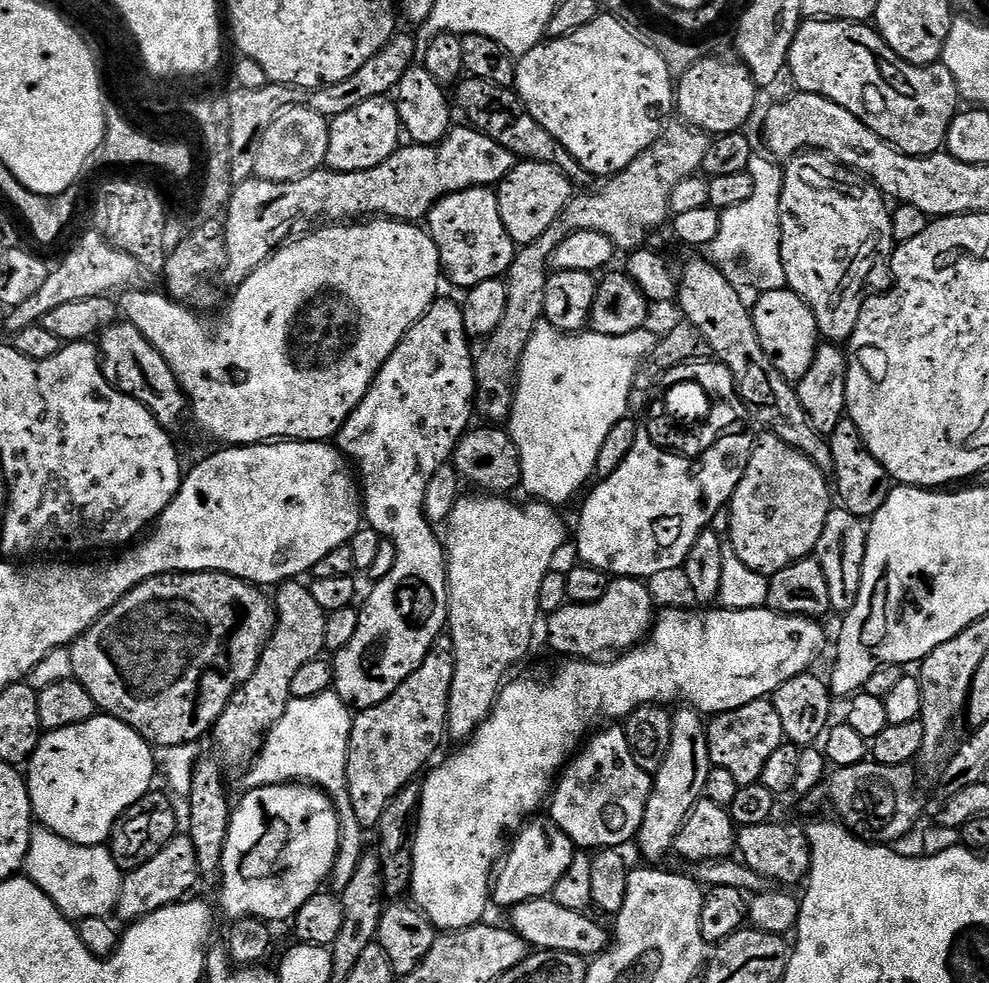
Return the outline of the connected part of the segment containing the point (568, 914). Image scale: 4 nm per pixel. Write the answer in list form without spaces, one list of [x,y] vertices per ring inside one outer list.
[[[551,898],[527,900],[516,904],[510,910],[510,927],[517,936],[528,943],[529,949],[541,952],[565,952],[585,958],[595,958],[605,952],[610,943],[610,932],[596,920],[591,920],[588,912],[566,910]]]

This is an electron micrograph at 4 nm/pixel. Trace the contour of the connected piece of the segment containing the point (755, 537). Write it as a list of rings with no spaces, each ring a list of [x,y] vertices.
[[[771,434],[757,435],[752,445],[750,462],[746,466],[746,474],[742,474],[742,482],[738,482],[730,501],[730,546],[736,551],[738,558],[742,558],[746,566],[750,566],[750,570],[758,570],[769,578],[778,570],[813,555],[818,546],[818,538],[822,538],[822,530],[830,511],[828,492],[830,496],[829,477],[824,476],[822,470],[818,470],[818,466],[810,462],[810,458],[782,442],[782,438]]]

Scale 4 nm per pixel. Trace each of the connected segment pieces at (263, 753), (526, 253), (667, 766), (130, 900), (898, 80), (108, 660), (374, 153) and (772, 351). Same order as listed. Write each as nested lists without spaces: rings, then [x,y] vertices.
[[[332,690],[314,698],[291,700],[286,706],[286,714],[282,714],[280,721],[269,728],[261,743],[260,755],[252,761],[246,772],[249,789],[299,782],[315,786],[331,796],[336,811],[340,813],[340,849],[331,874],[331,879],[336,880],[334,888],[337,893],[346,890],[350,878],[354,878],[354,870],[358,870],[360,857],[366,851],[366,832],[361,828],[358,818],[354,818],[354,806],[350,806],[346,782],[348,743],[353,719],[348,705],[340,701],[340,697]]]
[[[683,122],[669,123],[649,148],[626,170],[616,176],[605,179],[597,192],[585,191],[573,195],[567,206],[554,218],[550,230],[542,234],[532,244],[525,244],[519,249],[514,262],[506,273],[506,314],[502,322],[487,337],[484,349],[475,353],[476,361],[476,403],[475,411],[485,416],[485,421],[500,426],[511,417],[516,383],[520,377],[522,354],[534,330],[544,320],[544,287],[550,275],[550,265],[554,250],[562,246],[570,234],[589,228],[598,234],[606,234],[617,250],[635,250],[645,243],[644,240],[655,228],[669,223],[670,194],[674,186],[686,178],[697,175],[702,169],[702,158],[710,143],[707,132],[700,132]]]
[[[680,706],[672,712],[672,737],[670,738],[670,750],[666,754],[666,762],[654,773],[650,798],[646,802],[646,814],[642,814],[642,826],[636,832],[634,841],[635,847],[640,847],[640,852],[645,856],[645,861],[660,862],[667,852],[671,853],[676,847],[678,830],[690,818],[694,806],[704,795],[706,786],[706,774],[710,774],[712,769],[712,759],[710,758],[710,746],[708,745],[708,730],[706,720],[695,708]]]
[[[177,834],[166,847],[158,850],[158,854],[154,854],[154,858],[150,858],[150,862],[138,866],[125,875],[115,915],[121,916],[124,922],[135,922],[146,918],[166,906],[181,903],[191,893],[188,891],[195,886],[196,880],[200,879],[196,847],[191,835]]]
[[[805,19],[790,46],[787,71],[790,76],[792,72],[792,80],[799,91],[818,94],[842,106],[842,110],[850,110],[850,114],[870,126],[874,134],[890,142],[899,152],[911,156],[932,156],[945,147],[950,122],[955,118],[961,103],[954,74],[946,70],[943,62],[923,66],[906,62],[894,54],[894,50],[890,50],[875,27],[864,22]]]
[[[185,572],[171,576],[151,576],[149,580],[139,584],[135,590],[127,592],[108,613],[98,618],[96,625],[87,628],[83,634],[72,641],[70,651],[73,677],[82,686],[86,686],[86,690],[90,690],[90,698],[94,698],[97,709],[103,715],[113,716],[126,722],[126,726],[130,726],[143,740],[147,740],[156,748],[196,744],[207,732],[209,735],[215,729],[218,718],[232,701],[235,692],[246,682],[250,682],[264,653],[264,647],[272,637],[276,626],[276,606],[270,599],[269,593],[267,596],[264,592],[267,591],[225,572]]]
[[[388,96],[370,98],[370,102],[362,102],[362,106],[354,106],[354,110],[338,114],[338,118],[330,121],[324,163],[334,172],[370,170],[386,162],[386,158],[390,158],[401,144],[400,115],[395,103]]]
[[[788,288],[761,292],[751,305],[754,330],[758,330],[758,342],[762,342],[762,350],[774,362],[774,370],[782,374],[782,378],[798,382],[806,378],[806,370],[814,362],[814,354],[818,347],[818,333],[814,314],[798,294]]]

